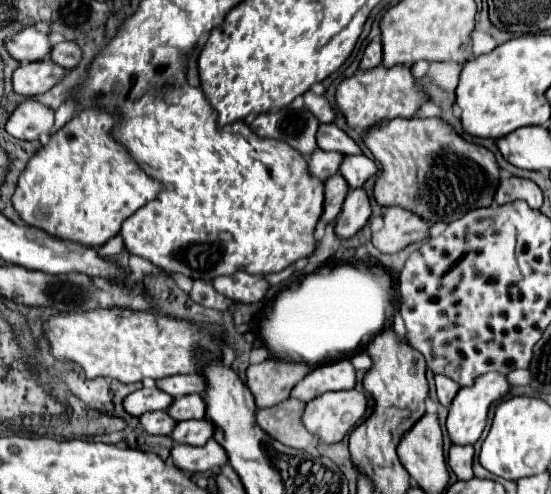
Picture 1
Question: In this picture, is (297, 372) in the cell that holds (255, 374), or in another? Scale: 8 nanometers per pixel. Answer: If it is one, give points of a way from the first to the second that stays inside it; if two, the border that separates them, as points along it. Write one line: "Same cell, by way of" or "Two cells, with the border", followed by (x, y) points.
Same cell, by way of (276, 377)

